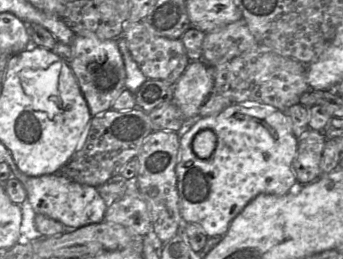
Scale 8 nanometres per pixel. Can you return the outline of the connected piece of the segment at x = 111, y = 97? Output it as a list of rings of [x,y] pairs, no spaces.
[[[76,35],[70,44],[70,67],[78,81],[92,116],[112,109],[112,105],[125,89],[126,71],[117,39],[100,39],[96,36]]]

